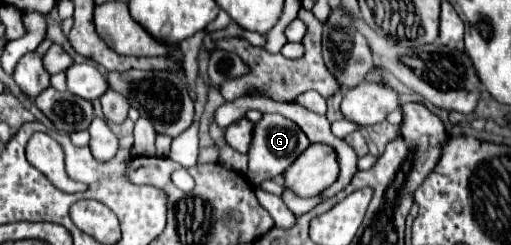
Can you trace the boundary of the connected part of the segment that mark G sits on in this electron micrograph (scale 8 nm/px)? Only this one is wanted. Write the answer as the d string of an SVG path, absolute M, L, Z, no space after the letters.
M263 113L263 117L253 127L253 143L249 145L247 179L251 179L253 185L259 185L265 179L281 175L307 147L309 147L307 135L291 119L279 113Z

